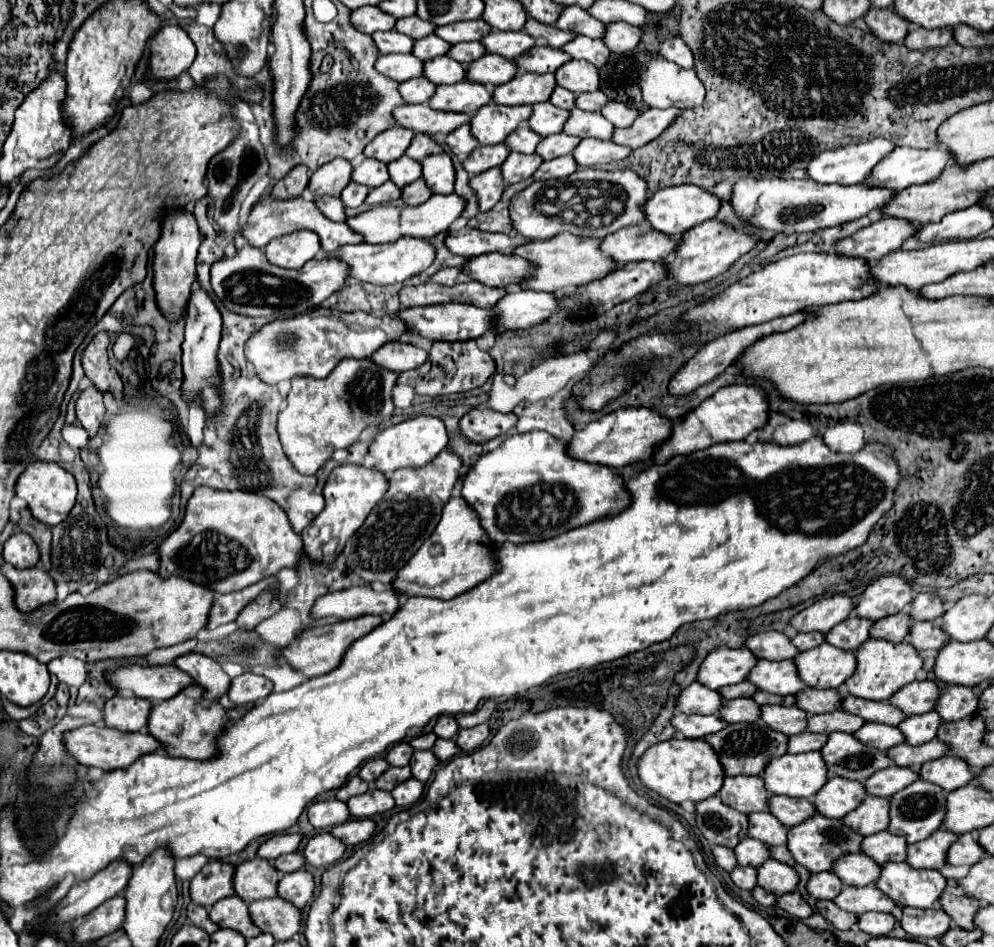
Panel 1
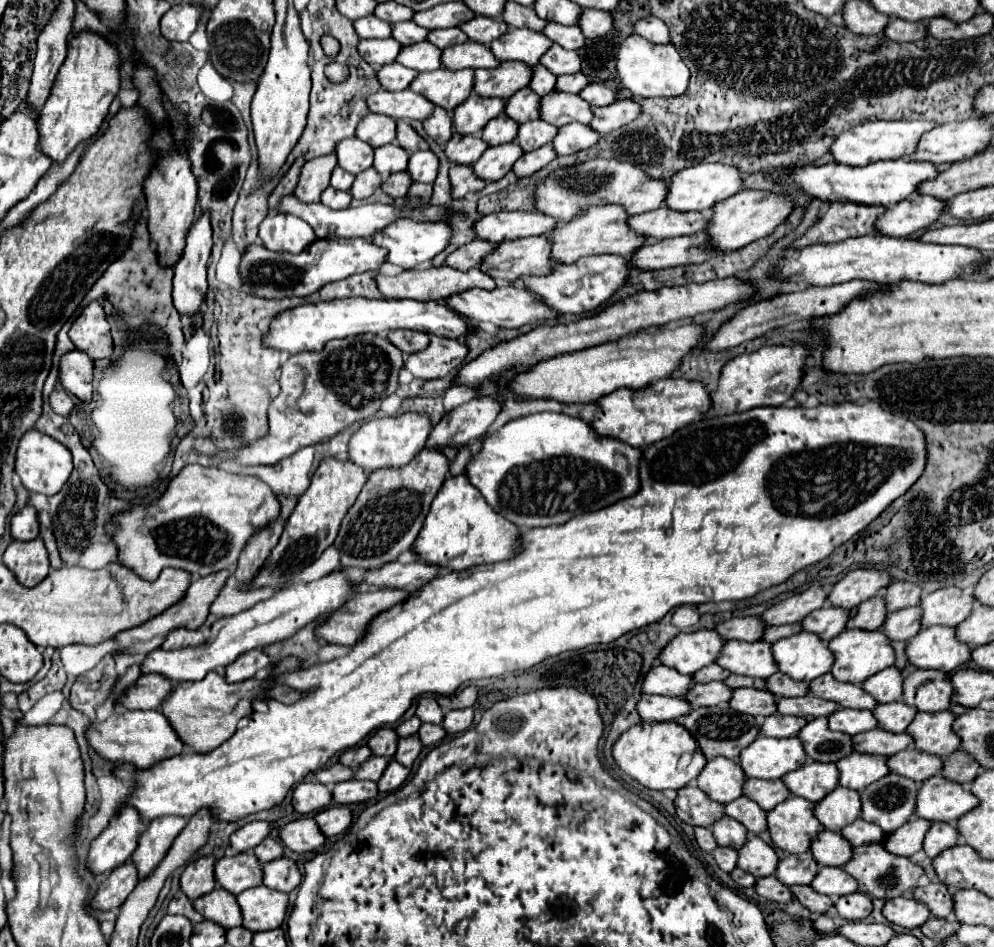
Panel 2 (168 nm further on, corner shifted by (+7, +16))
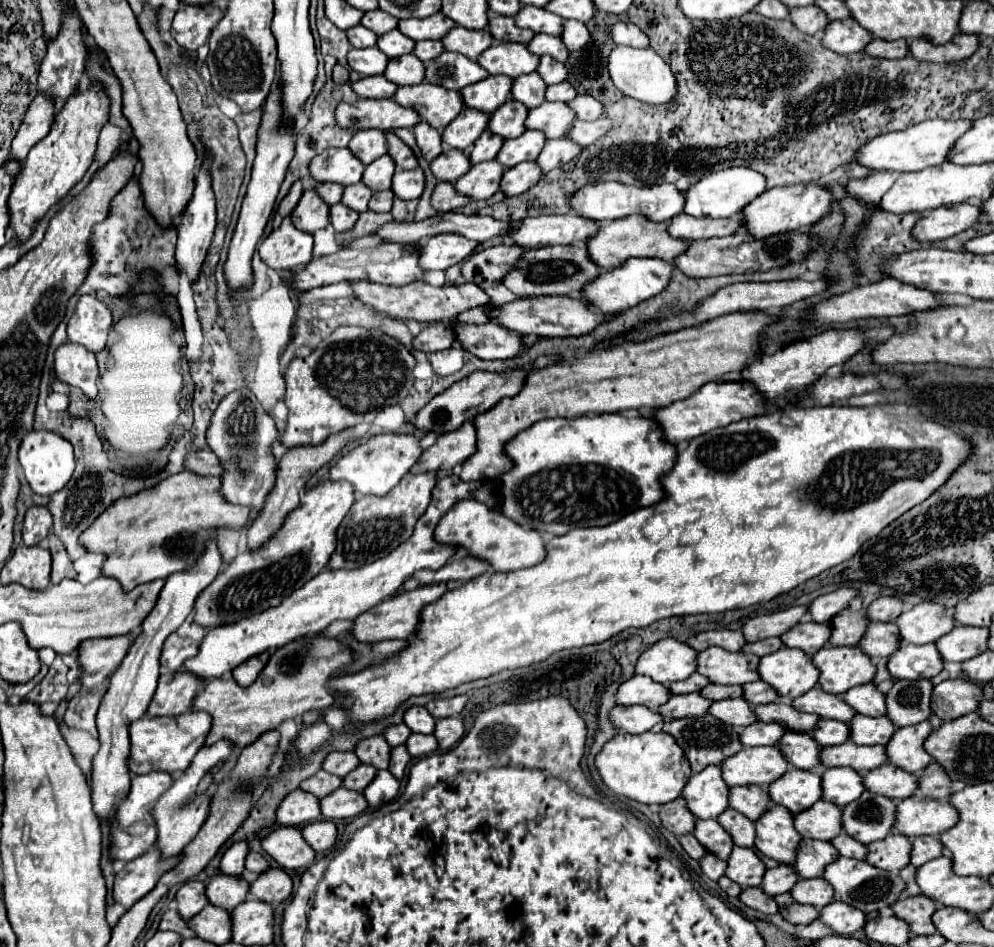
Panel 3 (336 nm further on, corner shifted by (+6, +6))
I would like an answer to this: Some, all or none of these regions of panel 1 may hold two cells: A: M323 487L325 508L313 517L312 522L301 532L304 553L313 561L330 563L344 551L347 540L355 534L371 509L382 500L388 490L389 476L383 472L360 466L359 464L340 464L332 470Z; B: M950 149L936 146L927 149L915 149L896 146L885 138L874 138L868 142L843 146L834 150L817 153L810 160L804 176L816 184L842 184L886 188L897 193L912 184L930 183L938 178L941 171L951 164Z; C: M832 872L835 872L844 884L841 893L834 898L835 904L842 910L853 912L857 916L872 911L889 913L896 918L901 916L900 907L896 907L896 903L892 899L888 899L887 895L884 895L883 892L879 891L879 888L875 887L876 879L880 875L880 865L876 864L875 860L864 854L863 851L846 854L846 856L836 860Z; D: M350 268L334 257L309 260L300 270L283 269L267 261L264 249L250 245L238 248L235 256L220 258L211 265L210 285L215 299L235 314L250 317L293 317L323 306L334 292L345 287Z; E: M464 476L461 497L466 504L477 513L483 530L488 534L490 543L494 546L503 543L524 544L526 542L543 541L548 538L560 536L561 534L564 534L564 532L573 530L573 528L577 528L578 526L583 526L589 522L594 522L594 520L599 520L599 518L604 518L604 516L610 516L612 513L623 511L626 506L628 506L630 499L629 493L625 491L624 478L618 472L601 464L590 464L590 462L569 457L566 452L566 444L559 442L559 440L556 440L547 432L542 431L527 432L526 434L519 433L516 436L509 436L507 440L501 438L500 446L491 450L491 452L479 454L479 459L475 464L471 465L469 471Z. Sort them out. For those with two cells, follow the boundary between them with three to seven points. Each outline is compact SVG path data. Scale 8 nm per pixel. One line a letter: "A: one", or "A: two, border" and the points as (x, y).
A: one
B: two, border (896, 147), (885, 155), (861, 182)
C: two, border (844, 885), (859, 886), (874, 885)
D: one
E: one

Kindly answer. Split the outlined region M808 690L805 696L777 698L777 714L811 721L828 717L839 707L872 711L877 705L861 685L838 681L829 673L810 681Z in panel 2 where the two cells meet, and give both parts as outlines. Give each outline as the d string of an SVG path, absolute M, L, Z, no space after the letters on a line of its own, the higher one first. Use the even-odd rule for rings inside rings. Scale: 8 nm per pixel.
M829 673L810 681L808 690L813 696L834 702L838 708L872 711L877 705L861 685L838 681Z
M806 693L795 698L777 698L776 711L780 715L791 715L811 721L819 717L828 717L837 709L837 705L828 700Z

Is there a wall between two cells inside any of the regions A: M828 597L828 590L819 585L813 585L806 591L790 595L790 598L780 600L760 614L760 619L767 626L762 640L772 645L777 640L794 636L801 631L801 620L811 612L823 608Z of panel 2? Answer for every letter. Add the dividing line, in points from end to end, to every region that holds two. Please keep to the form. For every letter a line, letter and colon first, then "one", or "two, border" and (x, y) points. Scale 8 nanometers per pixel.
A: two, border (798, 623), (776, 624), (767, 627)

